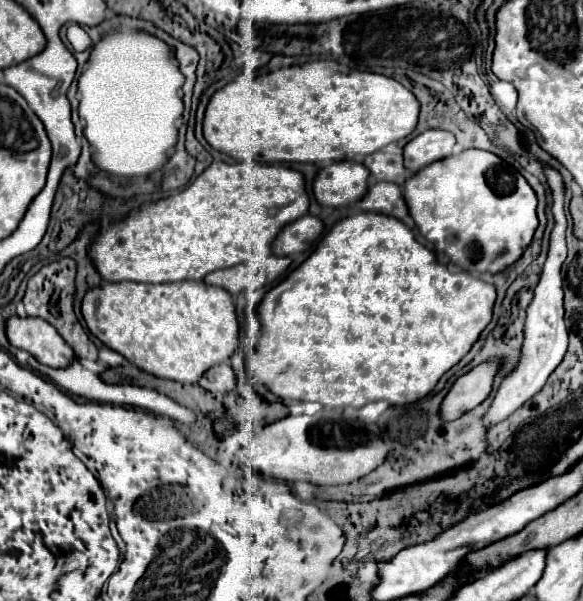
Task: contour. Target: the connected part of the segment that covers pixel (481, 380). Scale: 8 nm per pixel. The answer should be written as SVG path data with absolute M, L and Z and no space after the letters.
M489 360L481 366L475 366L471 372L463 374L443 398L439 418L443 422L457 420L477 404L481 404L493 386L493 376L497 372L497 360Z

